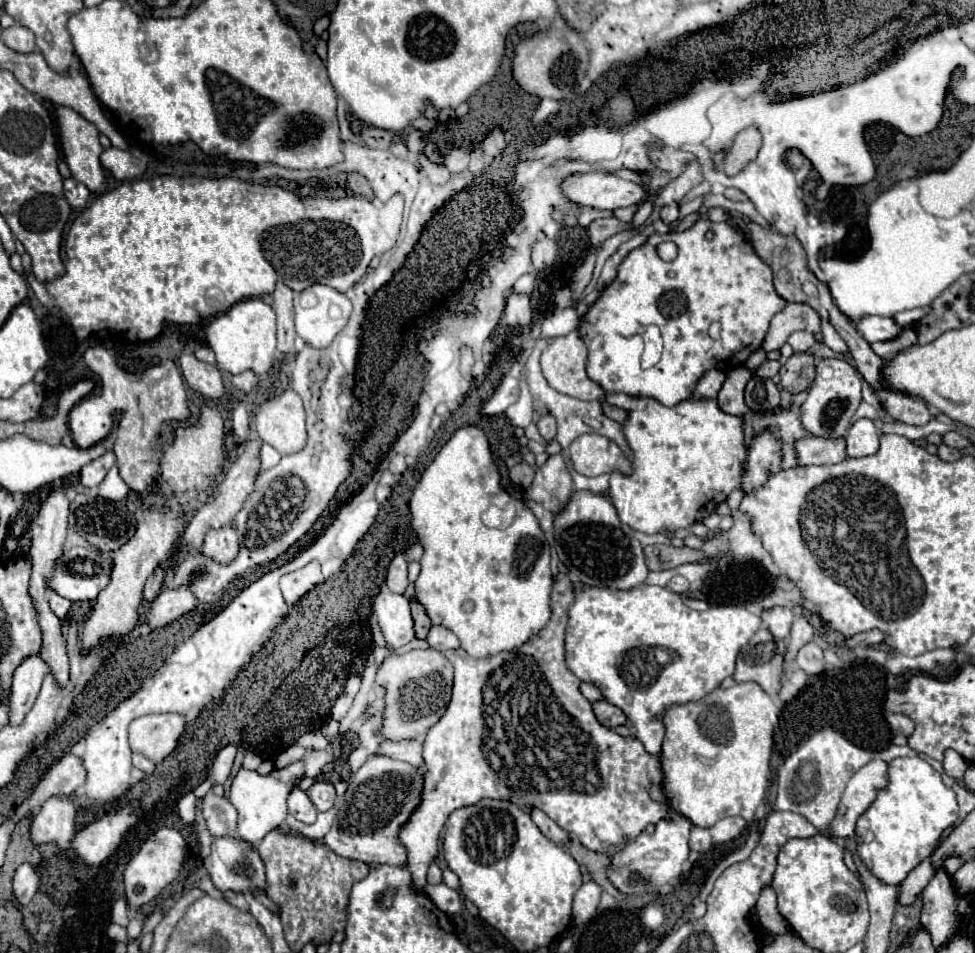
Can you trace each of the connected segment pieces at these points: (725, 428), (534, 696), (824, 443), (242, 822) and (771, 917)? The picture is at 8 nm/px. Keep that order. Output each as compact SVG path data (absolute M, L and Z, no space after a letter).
M608 395L606 401L628 411L628 419L622 423L622 433L626 435L628 447L632 449L632 475L612 473L610 475L610 499L618 511L622 523L630 525L634 531L648 535L686 529L698 521L704 521L716 507L728 499L736 489L752 495L766 479L782 469L782 441L774 427L762 429L760 435L750 439L746 445L742 417L728 415L718 407L718 399L684 399L674 407L664 407L656 399L632 397L632 395Z
M558 573L552 589L552 617L548 625L532 635L520 649L504 651L488 659L474 659L464 649L446 651L448 661L454 665L452 699L442 719L424 739L426 773L420 795L422 799L398 833L398 839L408 853L404 869L412 875L414 891L422 891L426 885L426 871L438 855L438 835L448 815L454 809L474 805L486 797L512 801L524 811L536 807L554 819L570 837L576 837L584 847L604 855L614 855L626 839L634 839L634 835L640 835L648 823L656 825L666 817L666 811L652 801L648 793L652 783L660 785L664 779L660 755L650 755L638 737L622 737L614 729L598 723L592 703L580 693L580 679L566 667L564 633L568 607L574 599L574 583L566 573Z
M808 437L796 443L796 453L800 465L834 465L848 457L844 437L842 439Z
M294 761L282 769L274 769L268 775L260 775L258 771L250 771L250 769L240 769L238 775L232 781L232 789L230 789L230 803L236 807L238 811L238 829L236 835L244 841L248 841L250 845L258 845L258 841L270 833L272 829L280 827L286 821L288 815L288 807L286 807L286 799L288 793L294 785L300 785L300 781L306 777L306 765L304 761Z
M766 887L756 903L756 911L760 917L760 923L772 933L772 935L780 935L780 933L788 933L788 925L782 919L782 915L776 911L776 893L772 887Z

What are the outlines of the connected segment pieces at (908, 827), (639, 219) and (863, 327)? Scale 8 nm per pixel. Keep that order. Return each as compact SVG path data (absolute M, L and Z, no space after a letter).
M922 757L890 761L890 783L882 789L870 809L856 823L858 855L882 883L902 883L906 875L932 855L942 833L958 817L956 795L946 787Z
M649 201L643 202L643 204L641 204L639 206L639 208L638 208L634 218L633 218L632 224L636 228L640 227L648 220L652 211L653 211L652 203Z
M866 315L862 319L856 319L854 321L854 327L858 333L862 333L862 337L868 341L868 343L874 343L874 341L888 341L888 339L894 339L900 335L902 327L898 327L894 323L894 319L886 319L886 317L872 317L872 315Z

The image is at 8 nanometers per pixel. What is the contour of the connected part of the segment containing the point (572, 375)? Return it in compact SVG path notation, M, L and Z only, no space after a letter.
M578 331L556 337L542 353L542 373L548 385L576 399L600 399L604 391L586 375L586 345Z

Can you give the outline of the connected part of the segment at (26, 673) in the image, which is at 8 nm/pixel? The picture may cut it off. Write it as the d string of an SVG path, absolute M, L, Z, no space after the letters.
M40 653L22 659L22 663L16 667L10 689L10 725L20 725L24 715L32 709L42 679L48 671L50 667L46 667L46 661L40 657Z

